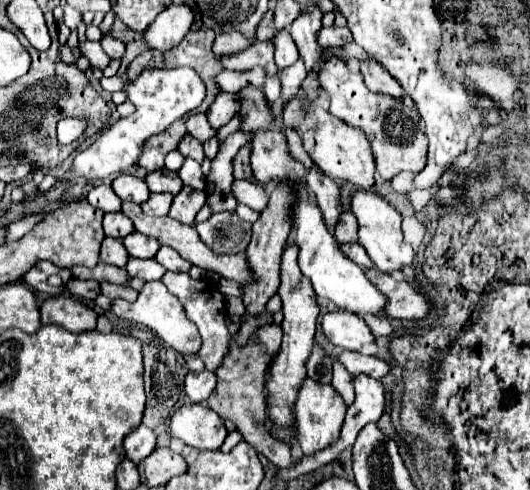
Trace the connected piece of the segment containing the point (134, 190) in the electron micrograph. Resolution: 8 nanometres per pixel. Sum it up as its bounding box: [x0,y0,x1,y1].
[112,175,150,203]

